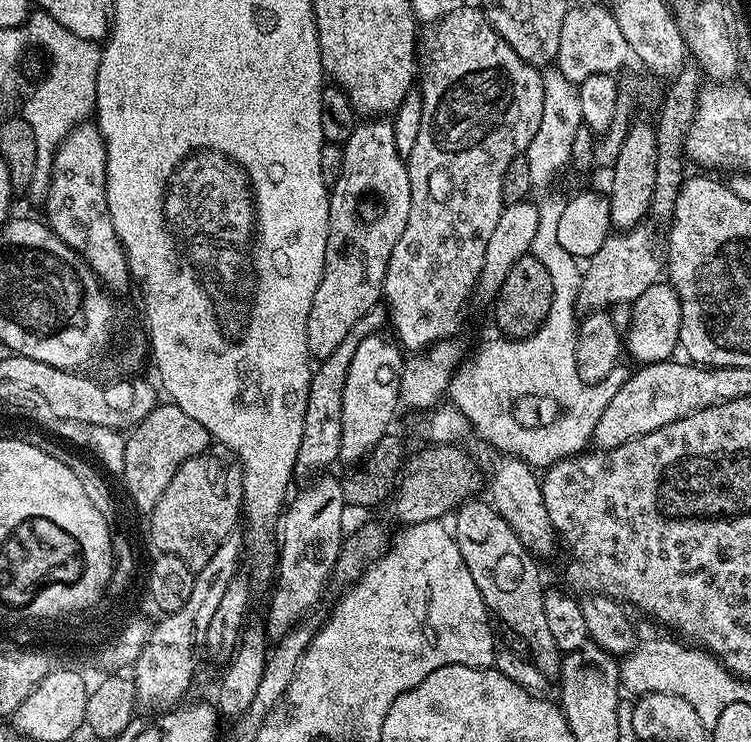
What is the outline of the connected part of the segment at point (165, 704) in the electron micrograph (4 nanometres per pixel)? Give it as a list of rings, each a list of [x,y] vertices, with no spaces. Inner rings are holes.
[[[233,530],[218,546],[214,558],[206,562],[196,572],[194,590],[186,606],[177,612],[169,612],[159,617],[160,621],[151,625],[148,641],[142,646],[134,665],[136,695],[156,708],[157,713],[167,712],[179,705],[185,699],[188,687],[196,676],[196,651],[201,651],[206,634],[206,626],[210,626],[210,617],[216,612],[222,602],[222,594],[226,594],[226,586],[230,586],[230,578],[241,571],[240,547],[246,544],[243,531]],[[136,671],[136,672],[135,672]]]

